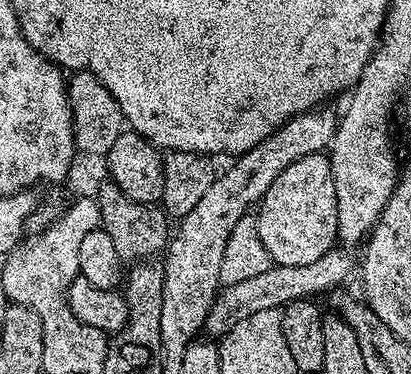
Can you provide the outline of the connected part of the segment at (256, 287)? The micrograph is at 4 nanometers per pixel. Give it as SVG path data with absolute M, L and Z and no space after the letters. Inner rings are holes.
M342 248L329 250L327 254L320 256L320 260L312 260L312 264L299 266L271 264L268 272L262 273L261 276L244 280L241 284L222 286L206 317L205 333L221 336L227 334L232 328L236 328L240 320L248 320L248 316L254 315L255 312L265 312L268 308L281 310L289 302L295 302L301 298L314 300L319 297L317 294L325 295L329 291L339 289L343 285L342 281L356 270L355 259L353 262L345 252L347 251Z

